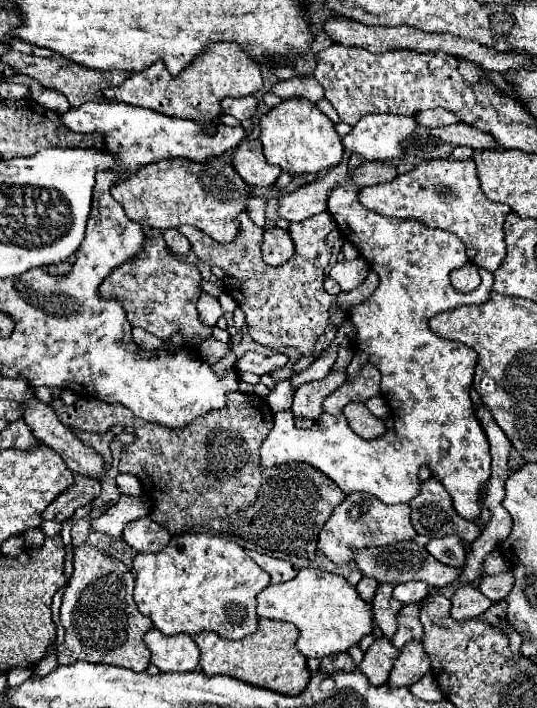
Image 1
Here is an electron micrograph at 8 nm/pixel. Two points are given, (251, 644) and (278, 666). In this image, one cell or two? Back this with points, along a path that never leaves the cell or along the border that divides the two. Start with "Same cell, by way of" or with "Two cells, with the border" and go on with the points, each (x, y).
Same cell, by way of (266, 653)

